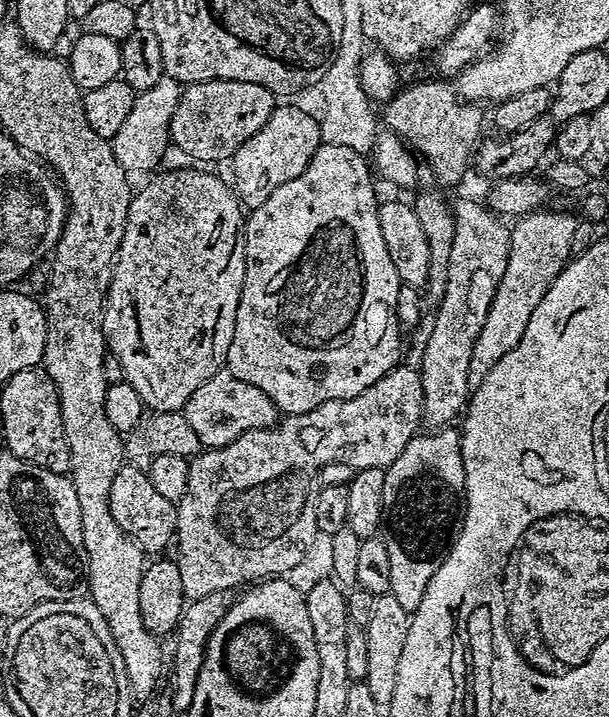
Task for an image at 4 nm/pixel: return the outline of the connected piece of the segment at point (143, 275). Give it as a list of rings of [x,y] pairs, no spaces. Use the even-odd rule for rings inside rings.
[[[192,167],[196,168],[176,168],[173,172],[161,171],[159,174],[153,175],[149,179],[153,180],[149,184],[142,185],[133,195],[130,210],[126,214],[122,242],[116,251],[116,259],[112,261],[112,277],[104,299],[102,330],[107,351],[112,352],[121,363],[124,375],[123,383],[134,386],[134,390],[138,390],[138,394],[152,412],[181,411],[186,406],[190,394],[194,394],[194,390],[198,390],[198,386],[202,386],[202,382],[206,382],[206,378],[210,378],[215,372],[219,372],[225,367],[230,342],[234,338],[234,322],[242,294],[242,282],[244,281],[244,242],[242,237],[246,223],[245,209],[236,199],[233,185],[227,179],[224,181],[222,177],[215,176],[212,172],[203,172],[200,169],[203,167]]]

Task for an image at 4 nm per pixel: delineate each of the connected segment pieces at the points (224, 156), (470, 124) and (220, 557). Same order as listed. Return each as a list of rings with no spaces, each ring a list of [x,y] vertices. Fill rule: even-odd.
[[[211,80],[201,84],[189,84],[181,91],[180,105],[172,119],[171,143],[176,144],[188,156],[193,156],[193,161],[224,160],[231,161],[232,156],[246,142],[246,138],[254,138],[266,120],[270,118],[273,110],[278,106],[278,98],[266,86],[258,86],[254,82],[234,82],[233,80]]]
[[[433,78],[434,80],[420,80],[417,82],[417,84],[412,84],[409,86],[409,88],[406,88],[406,86],[401,87],[399,91],[396,93],[396,95],[388,101],[388,103],[385,103],[383,105],[382,110],[384,110],[384,118],[382,114],[382,120],[384,123],[384,120],[386,123],[387,131],[395,132],[397,136],[400,137],[401,140],[404,141],[405,144],[408,145],[409,148],[412,149],[413,152],[416,153],[417,157],[425,165],[426,163],[429,164],[430,167],[432,167],[432,172],[436,176],[441,176],[444,180],[456,180],[459,178],[460,175],[463,174],[464,171],[467,170],[467,168],[470,168],[470,161],[473,159],[474,153],[478,147],[478,145],[481,143],[482,135],[480,136],[480,131],[484,128],[484,120],[486,124],[486,112],[483,112],[481,105],[476,102],[469,102],[465,99],[463,99],[459,92],[456,91],[455,87],[447,79],[441,79],[441,78]]]
[[[397,366],[352,400],[322,402],[322,406],[306,410],[306,414],[285,415],[273,427],[255,428],[226,446],[204,448],[191,457],[188,493],[176,504],[174,537],[174,559],[182,574],[185,597],[197,600],[206,598],[206,594],[239,589],[249,582],[292,574],[288,572],[309,559],[317,533],[314,510],[322,487],[321,468],[337,462],[357,469],[388,468],[421,431],[423,418],[419,371]]]

